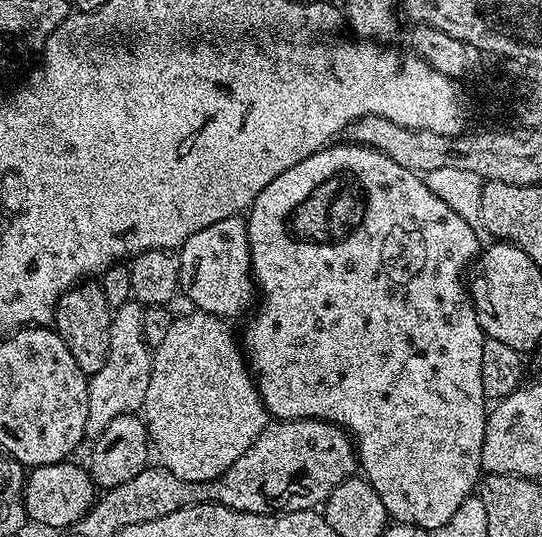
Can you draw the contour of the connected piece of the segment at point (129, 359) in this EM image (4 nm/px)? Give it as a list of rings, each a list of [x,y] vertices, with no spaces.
[[[131,299],[119,308],[122,310],[122,321],[118,321],[118,329],[109,329],[114,333],[109,333],[108,357],[104,367],[89,378],[88,414],[85,423],[87,438],[100,436],[104,428],[120,415],[137,412],[147,395],[153,354],[143,338],[143,325],[138,325],[138,321],[134,321],[134,333],[126,333],[126,325],[130,325],[130,317],[134,317],[134,306],[137,303]]]

